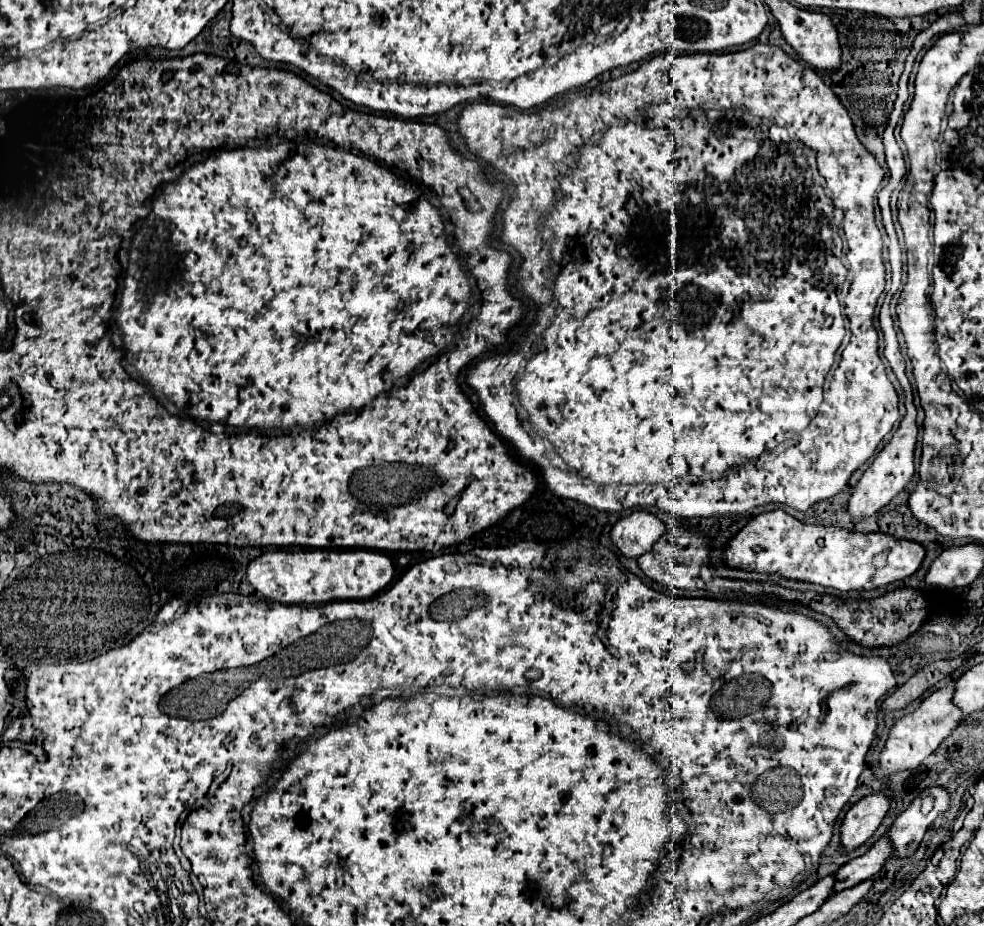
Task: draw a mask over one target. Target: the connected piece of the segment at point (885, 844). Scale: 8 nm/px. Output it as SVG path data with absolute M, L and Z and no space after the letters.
M883 836L879 842L875 842L875 846L871 850L867 850L861 858L855 858L851 862L847 862L845 866L841 866L833 878L835 878L835 886L831 890L829 896L841 892L841 890L847 890L863 880L869 880L873 874L877 874L883 866L883 862L891 856L891 846L889 846L889 840Z

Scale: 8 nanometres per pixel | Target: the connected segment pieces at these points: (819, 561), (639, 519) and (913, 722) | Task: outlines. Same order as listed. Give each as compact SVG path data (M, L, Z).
M783 510L751 518L725 546L723 564L747 572L777 574L787 580L819 584L839 592L875 590L911 576L923 562L925 550L917 542L895 540L887 534L859 534L841 528L809 526Z
M635 510L611 528L611 542L625 558L639 558L653 548L663 532L663 520L649 512Z
M953 684L941 690L935 690L929 698L921 702L921 706L897 720L889 732L889 738L885 742L885 748L879 756L879 772L875 778L889 778L895 772L913 770L917 768L929 754L937 750L937 746L951 734L953 728L957 728L957 722L961 722L961 710L951 702L953 696Z

